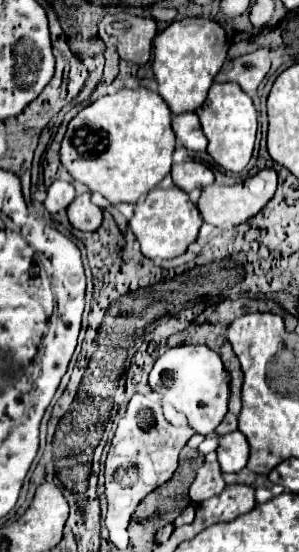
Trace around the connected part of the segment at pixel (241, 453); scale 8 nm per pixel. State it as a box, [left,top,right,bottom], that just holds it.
[212,430,250,472]

